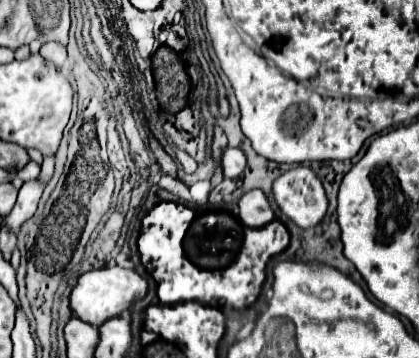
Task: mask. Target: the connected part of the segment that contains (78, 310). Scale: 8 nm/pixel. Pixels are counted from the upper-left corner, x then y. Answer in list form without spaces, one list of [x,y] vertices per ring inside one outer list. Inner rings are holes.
[[[111,265],[83,273],[69,295],[69,307],[75,317],[93,327],[99,327],[103,325],[103,321],[127,313],[137,299],[145,297],[145,293],[147,293],[147,281],[135,269],[121,269],[117,265]]]

